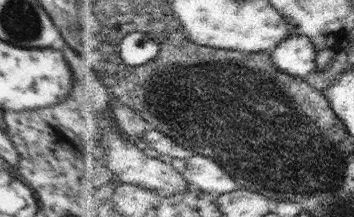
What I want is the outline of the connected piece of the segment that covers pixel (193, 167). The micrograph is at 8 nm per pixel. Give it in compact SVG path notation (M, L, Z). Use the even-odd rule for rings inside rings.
M194 154L187 159L185 177L193 186L220 196L241 188L238 180L232 176L217 160L209 156Z

